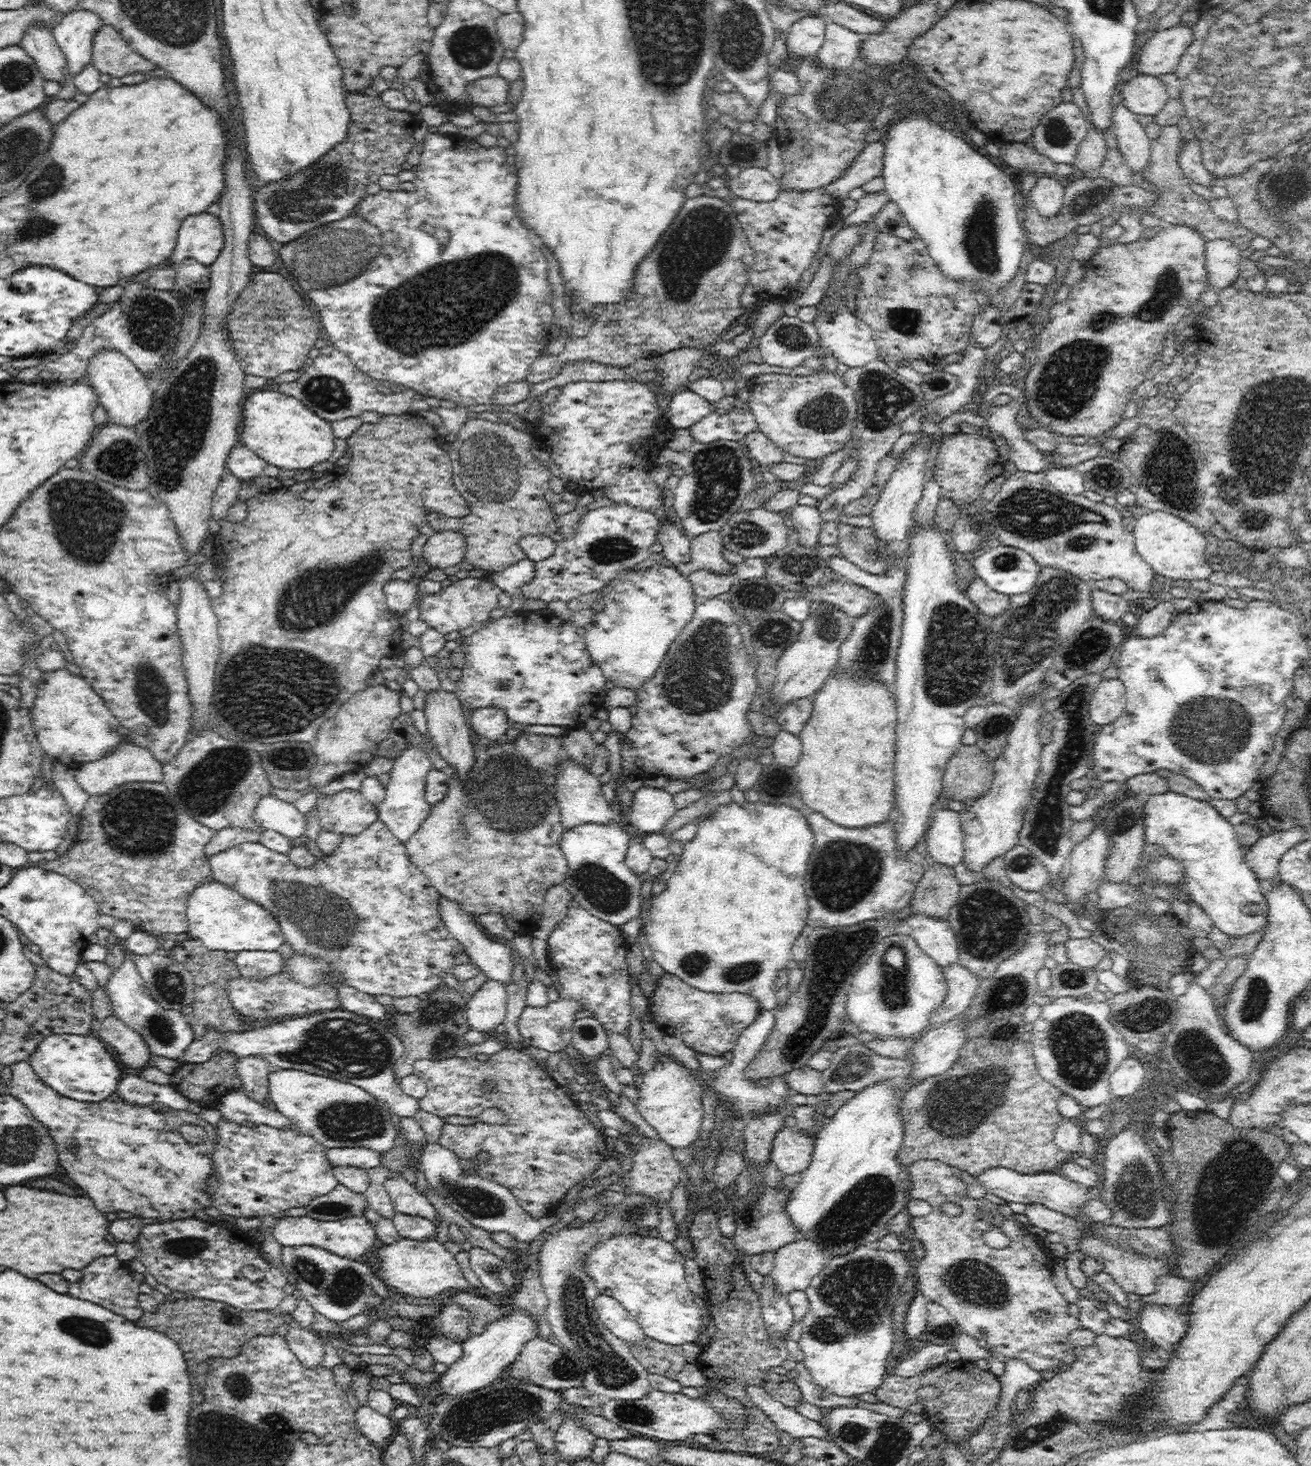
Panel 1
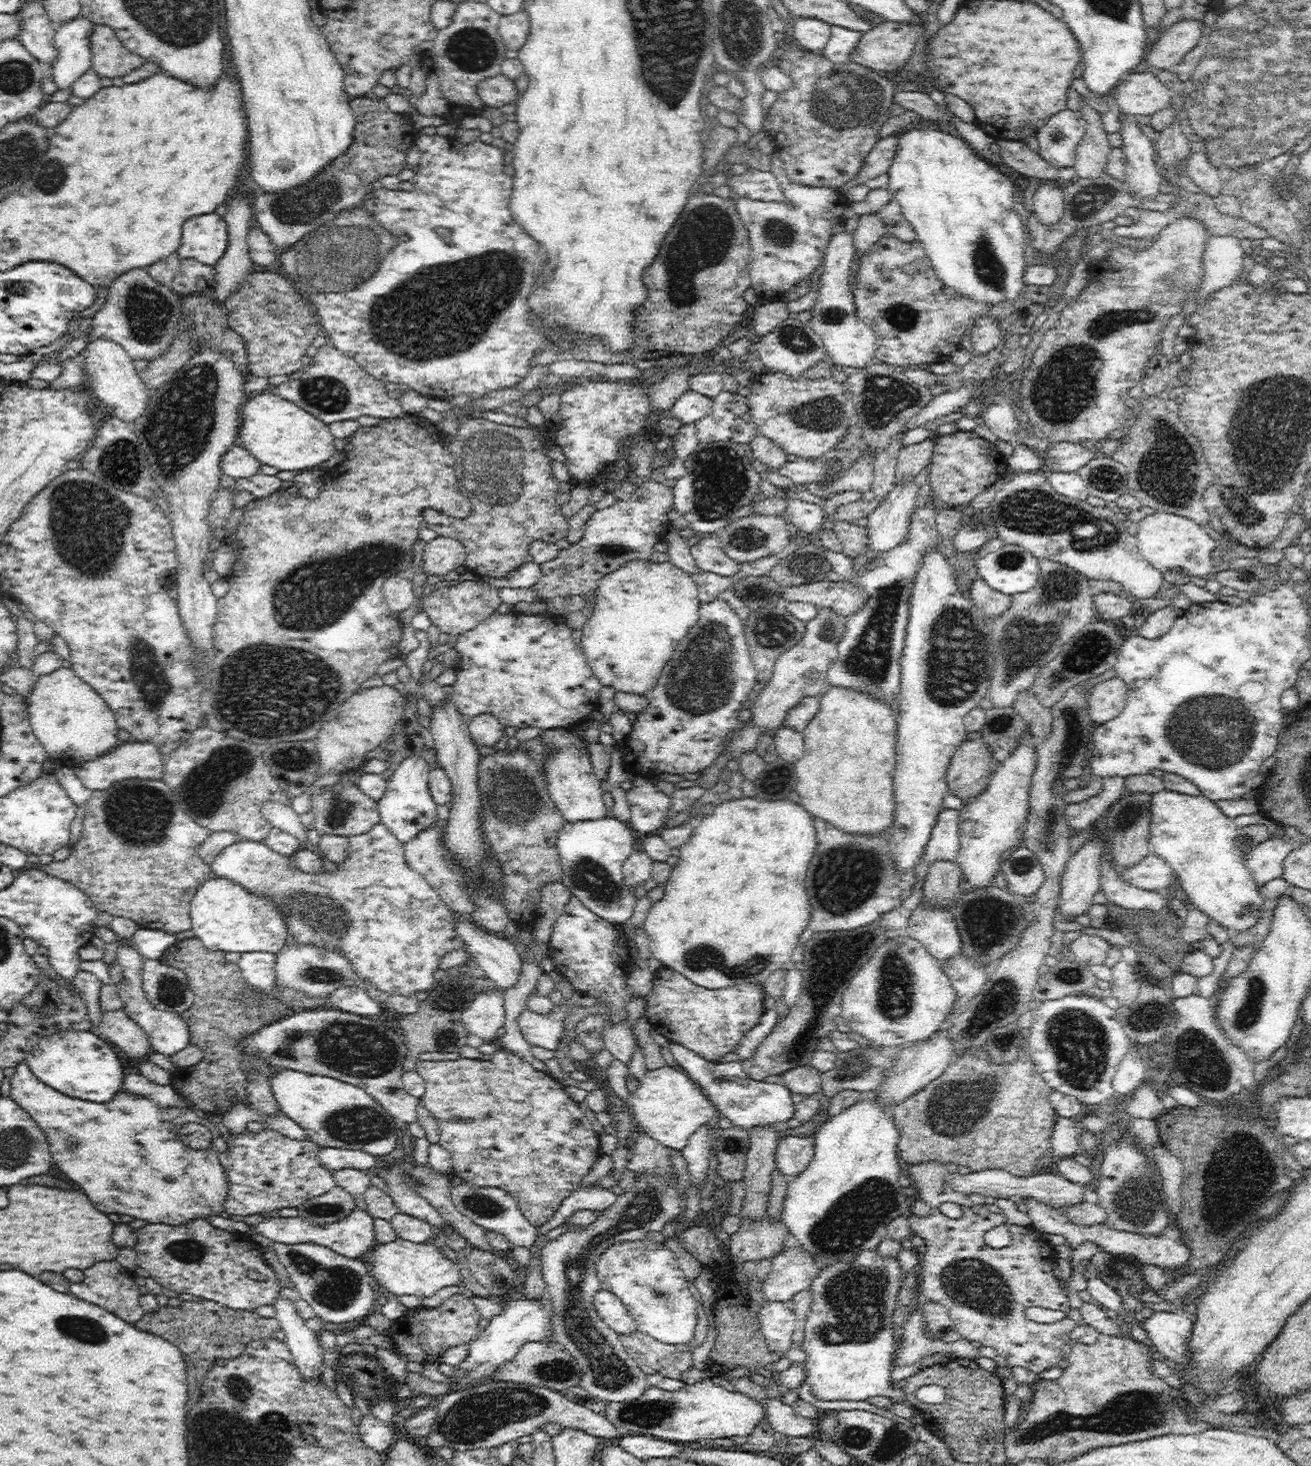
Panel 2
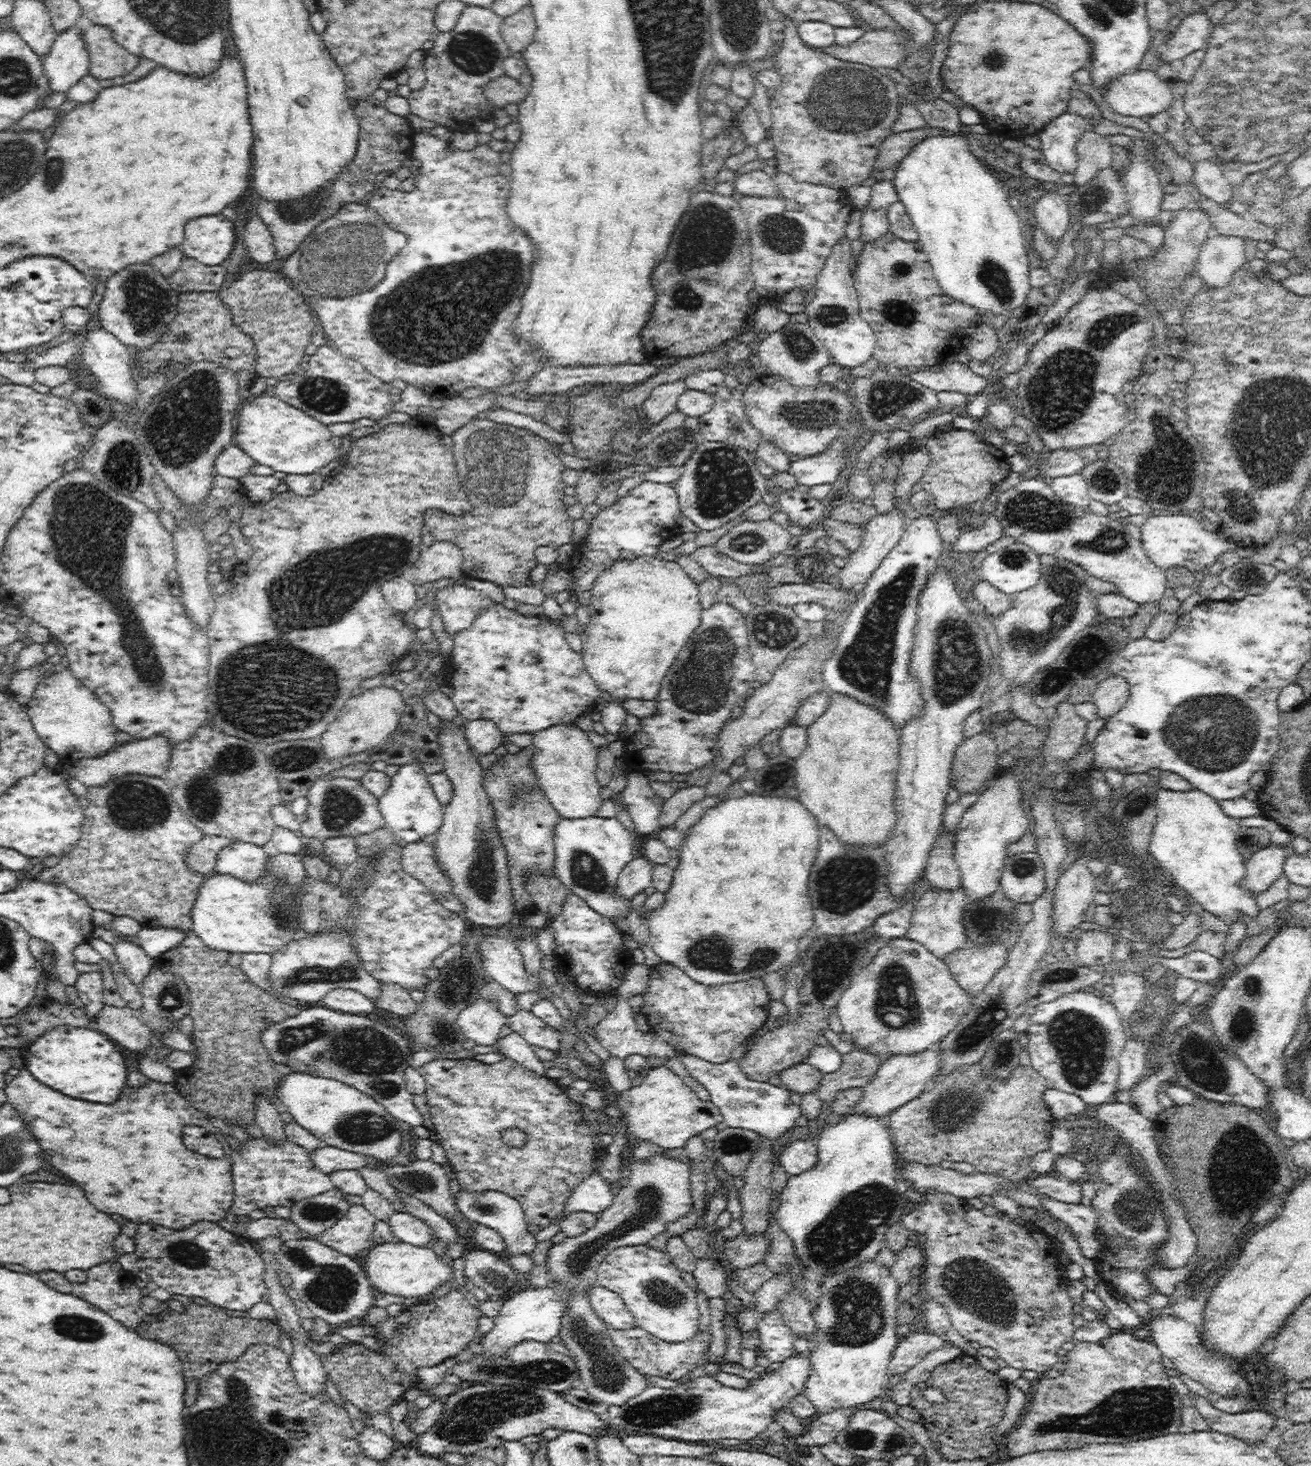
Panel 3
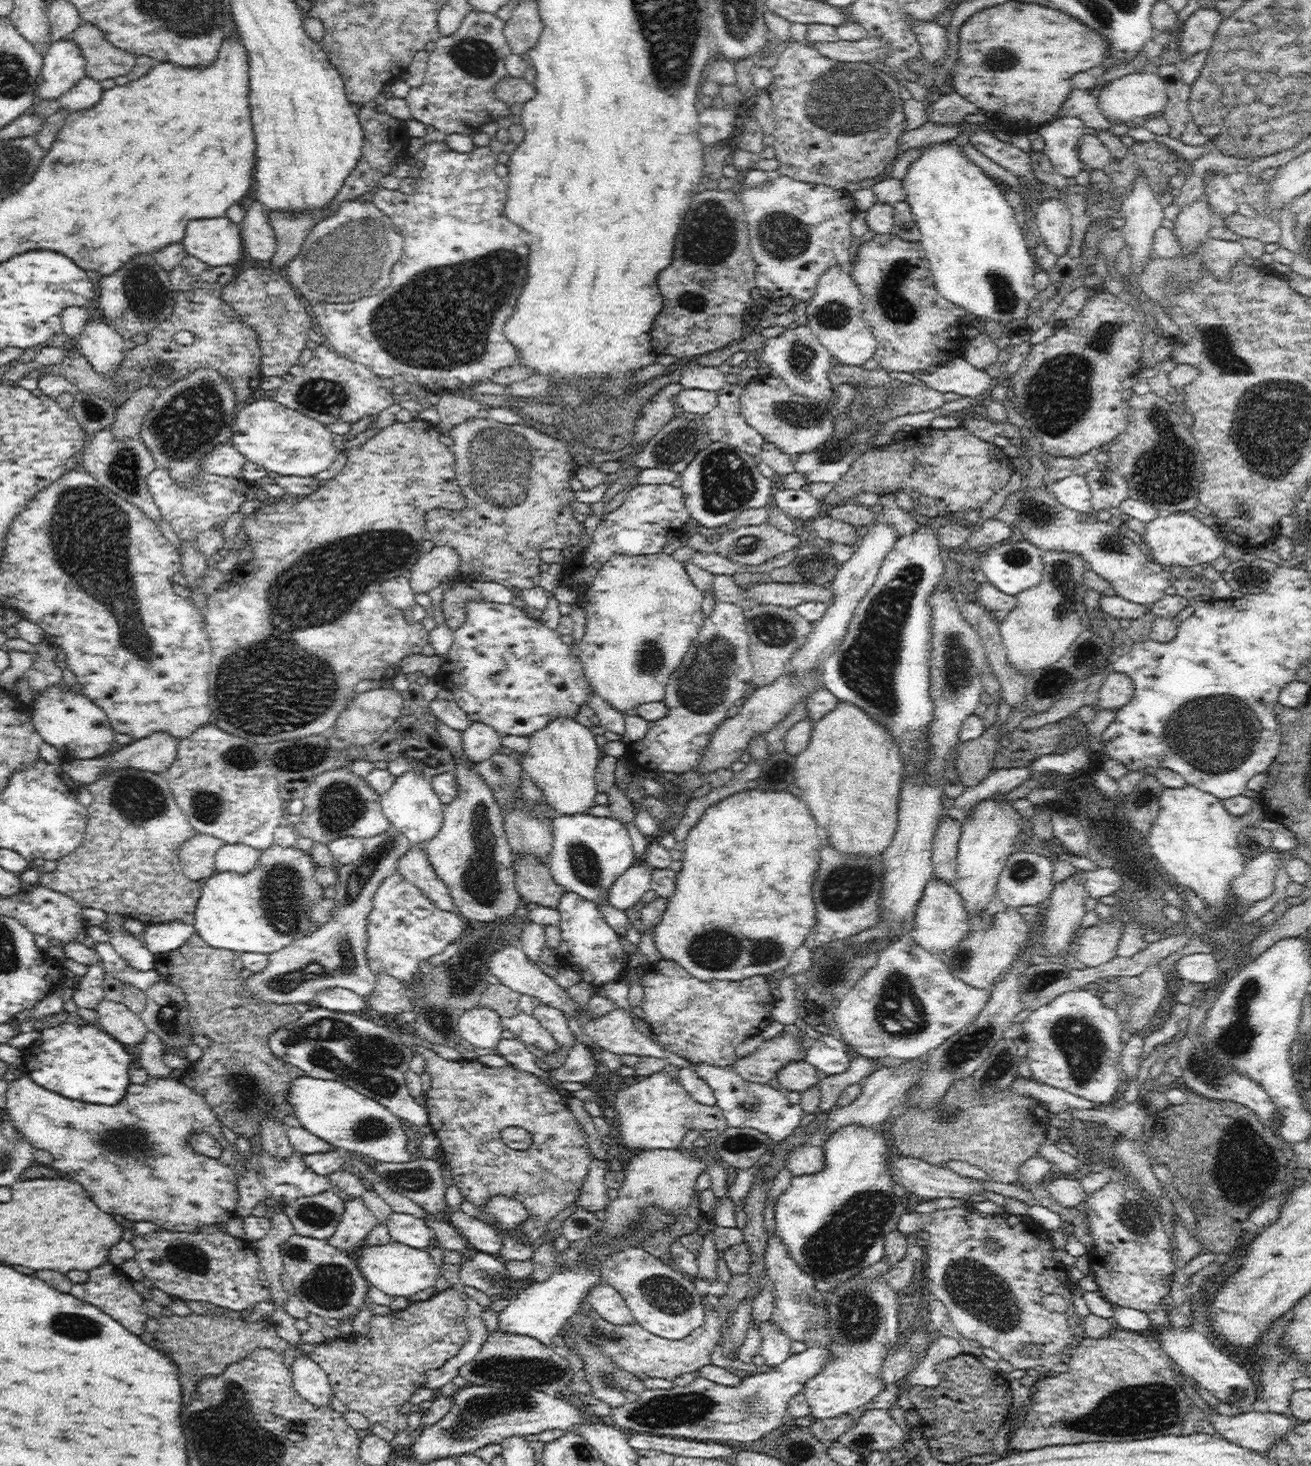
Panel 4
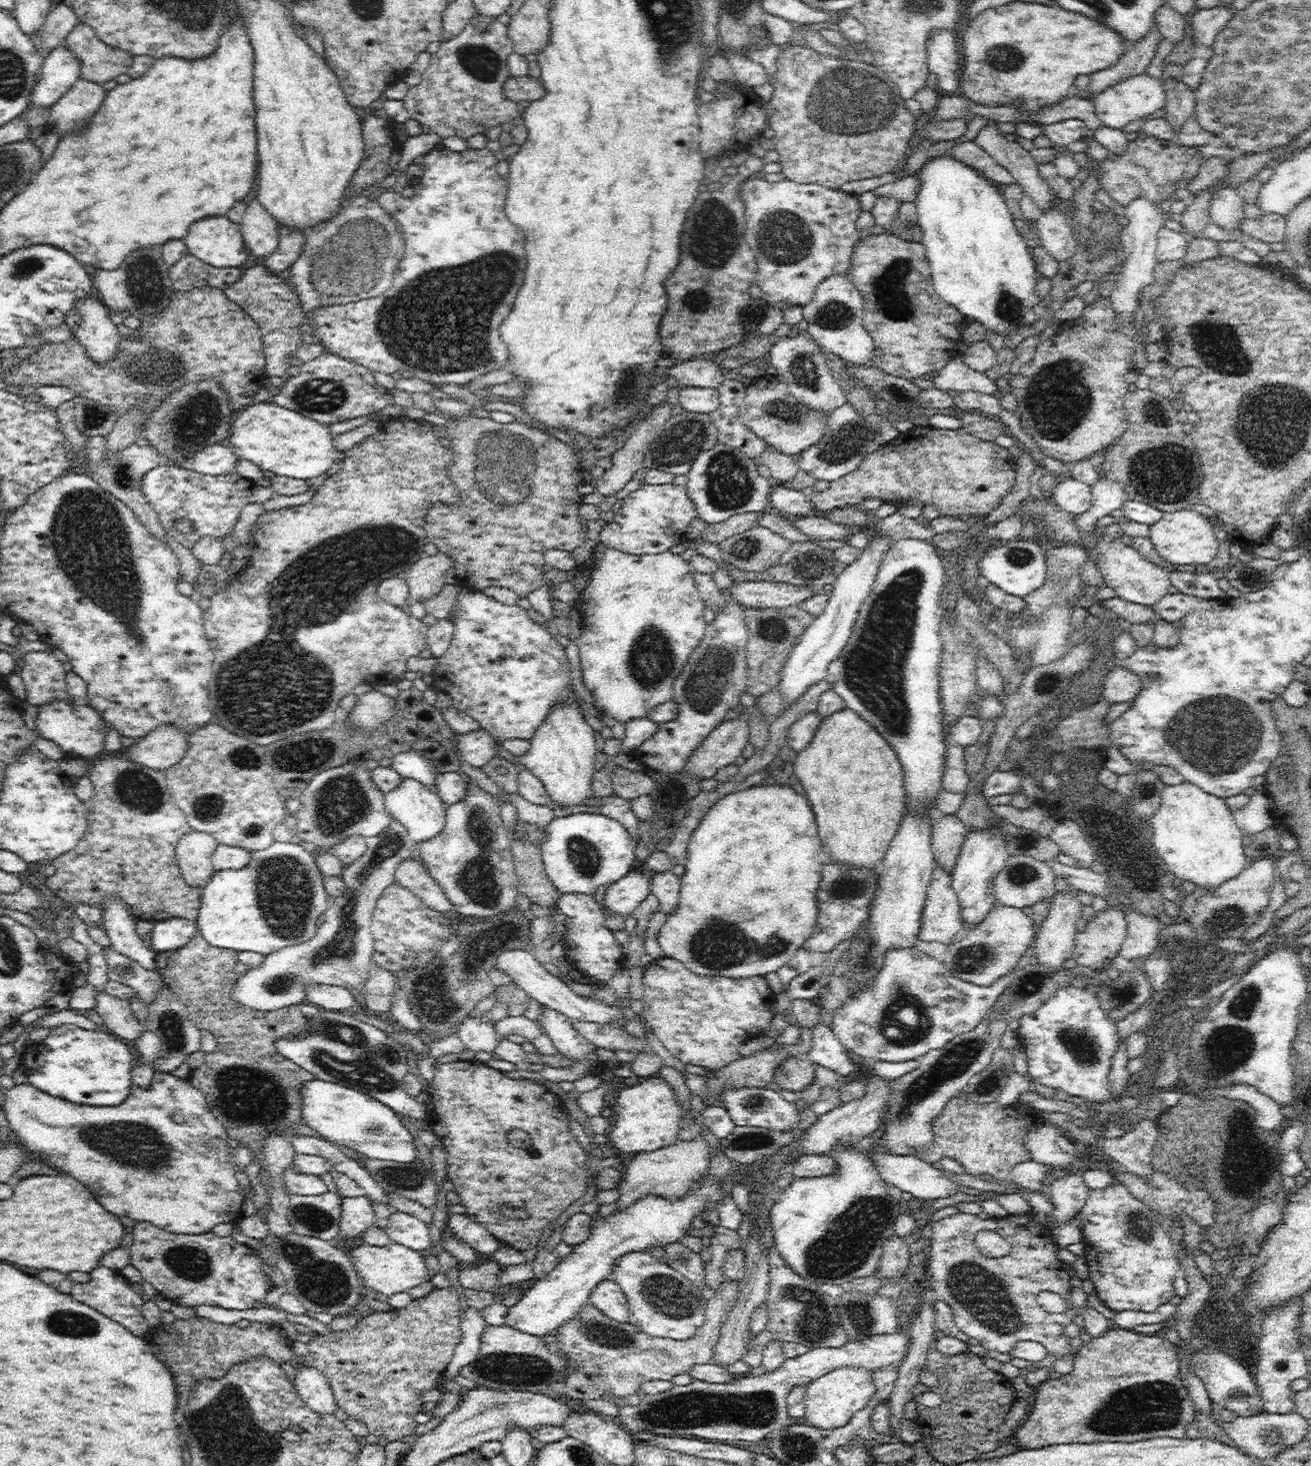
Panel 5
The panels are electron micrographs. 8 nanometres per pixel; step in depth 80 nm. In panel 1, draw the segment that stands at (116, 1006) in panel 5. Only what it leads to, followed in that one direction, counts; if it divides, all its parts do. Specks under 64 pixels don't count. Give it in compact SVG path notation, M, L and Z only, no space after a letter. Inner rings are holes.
M114 1014L107 1016L101 1024L98 1039L112 1046L125 1065L143 1069L148 1064L152 1054L138 1032L126 1026Z

